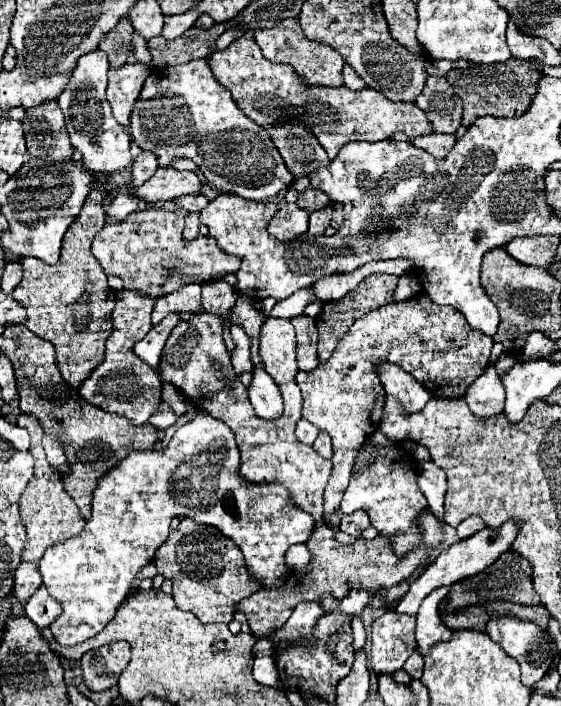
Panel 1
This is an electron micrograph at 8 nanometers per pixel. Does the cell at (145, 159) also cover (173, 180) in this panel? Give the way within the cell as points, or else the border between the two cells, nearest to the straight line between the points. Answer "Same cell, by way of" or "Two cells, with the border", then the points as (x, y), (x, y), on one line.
Two cells, with the border (132, 187), (144, 185), (155, 174), (155, 171), (158, 169), (158, 167)

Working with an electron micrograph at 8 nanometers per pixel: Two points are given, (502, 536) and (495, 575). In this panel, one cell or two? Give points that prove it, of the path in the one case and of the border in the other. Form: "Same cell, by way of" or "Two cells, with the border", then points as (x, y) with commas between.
Two cells, with the border (450, 586), (469, 577), (477, 576), (495, 563), (503, 553), (512, 550)

